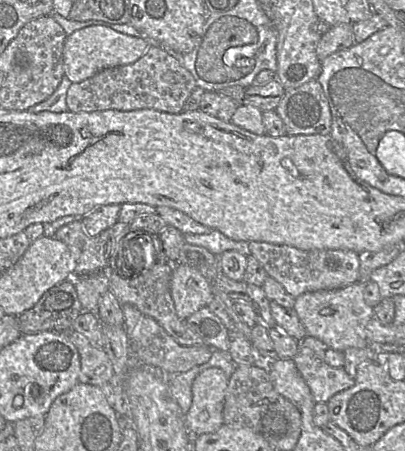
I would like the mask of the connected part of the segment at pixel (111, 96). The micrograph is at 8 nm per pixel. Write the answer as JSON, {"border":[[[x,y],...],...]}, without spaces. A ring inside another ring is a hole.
{"border":[[[150,46],[147,52],[132,64],[106,68],[82,82],[72,83],[66,94],[66,104],[68,110],[75,113],[109,109],[130,111],[143,108],[180,113],[184,111],[185,102],[196,87],[193,75],[175,57],[163,48]]]}

